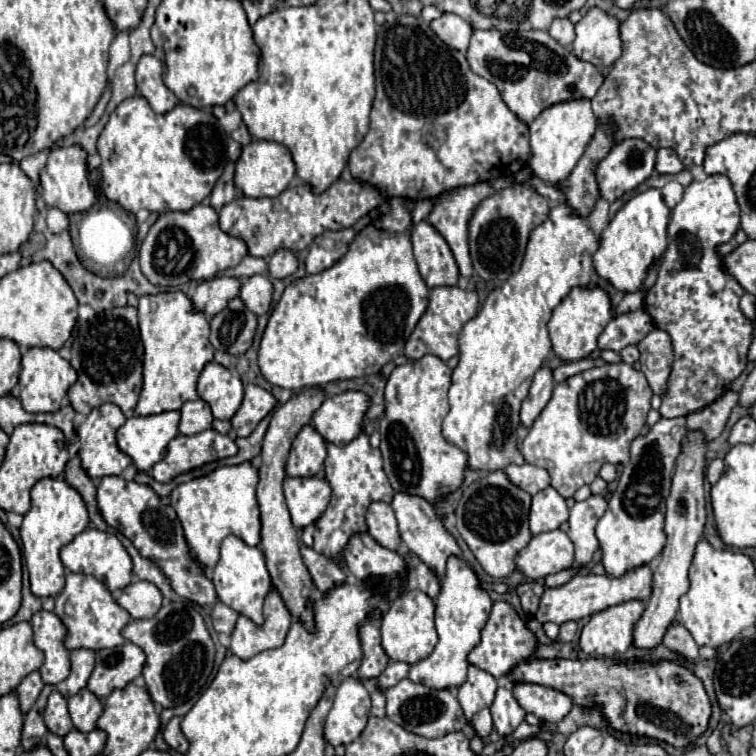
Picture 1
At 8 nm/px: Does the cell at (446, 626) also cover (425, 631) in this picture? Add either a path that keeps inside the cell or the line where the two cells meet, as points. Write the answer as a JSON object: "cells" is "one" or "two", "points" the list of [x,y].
{"cells":"two","points":[[410,666],[428,657],[438,643],[438,633],[434,622],[435,600]]}

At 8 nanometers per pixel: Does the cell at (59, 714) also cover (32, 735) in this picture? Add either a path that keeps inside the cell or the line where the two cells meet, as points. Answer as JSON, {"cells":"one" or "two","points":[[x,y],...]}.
{"cells":"two","points":[[48,732],[47,726],[44,722],[43,713],[47,704],[48,696],[51,694],[51,691],[53,691],[53,689],[56,688]]}

